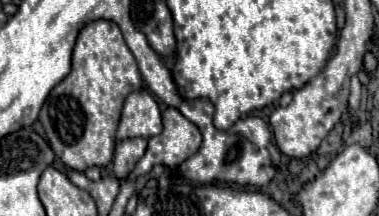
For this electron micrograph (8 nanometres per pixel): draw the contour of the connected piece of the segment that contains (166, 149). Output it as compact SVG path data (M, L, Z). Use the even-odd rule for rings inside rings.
M166 108L162 112L164 130L158 136L148 140L148 149L130 174L130 178L138 178L146 174L155 164L162 166L180 166L186 158L190 158L202 144L202 134L188 118L180 114L178 108Z

